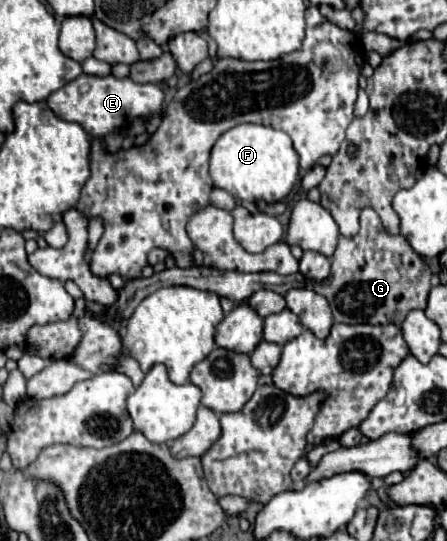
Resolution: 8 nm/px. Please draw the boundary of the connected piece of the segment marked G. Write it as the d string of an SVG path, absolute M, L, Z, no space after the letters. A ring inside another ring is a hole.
M373 208L361 212L359 224L361 228L355 236L339 236L337 250L331 256L331 274L321 282L313 282L311 288L329 300L335 322L403 324L411 310L423 310L427 306L431 270L403 236L389 236L385 232Z

